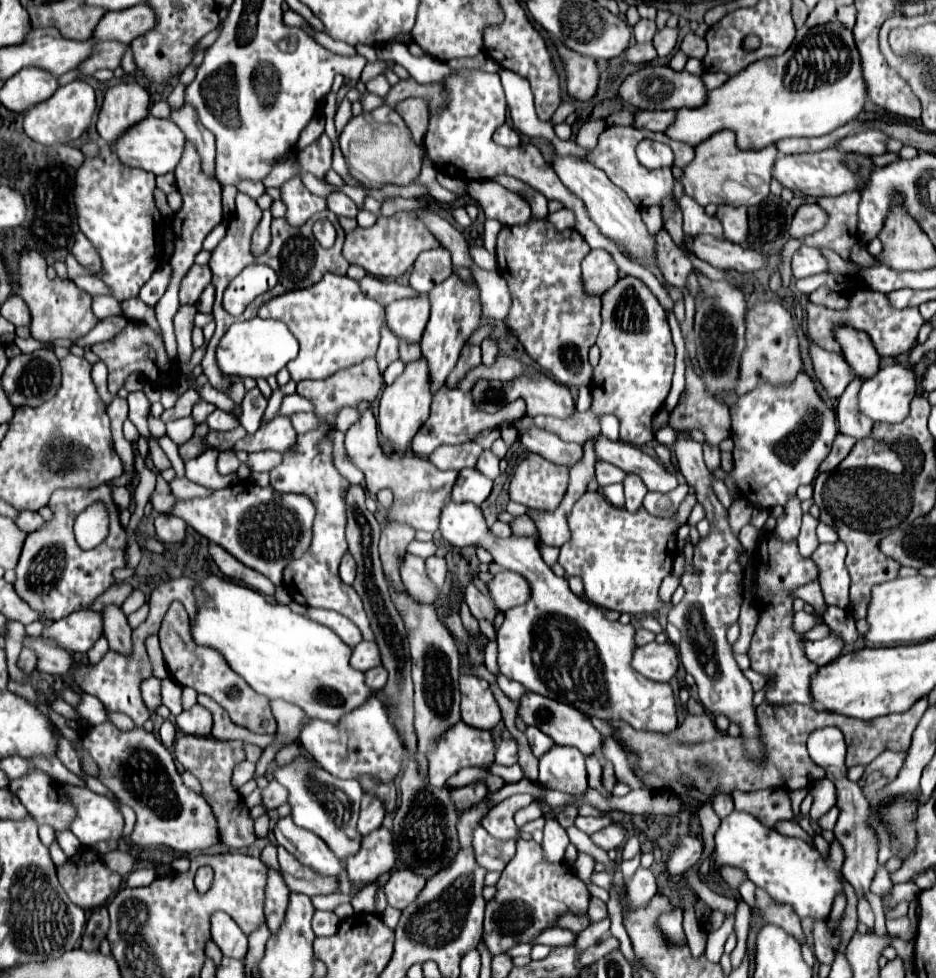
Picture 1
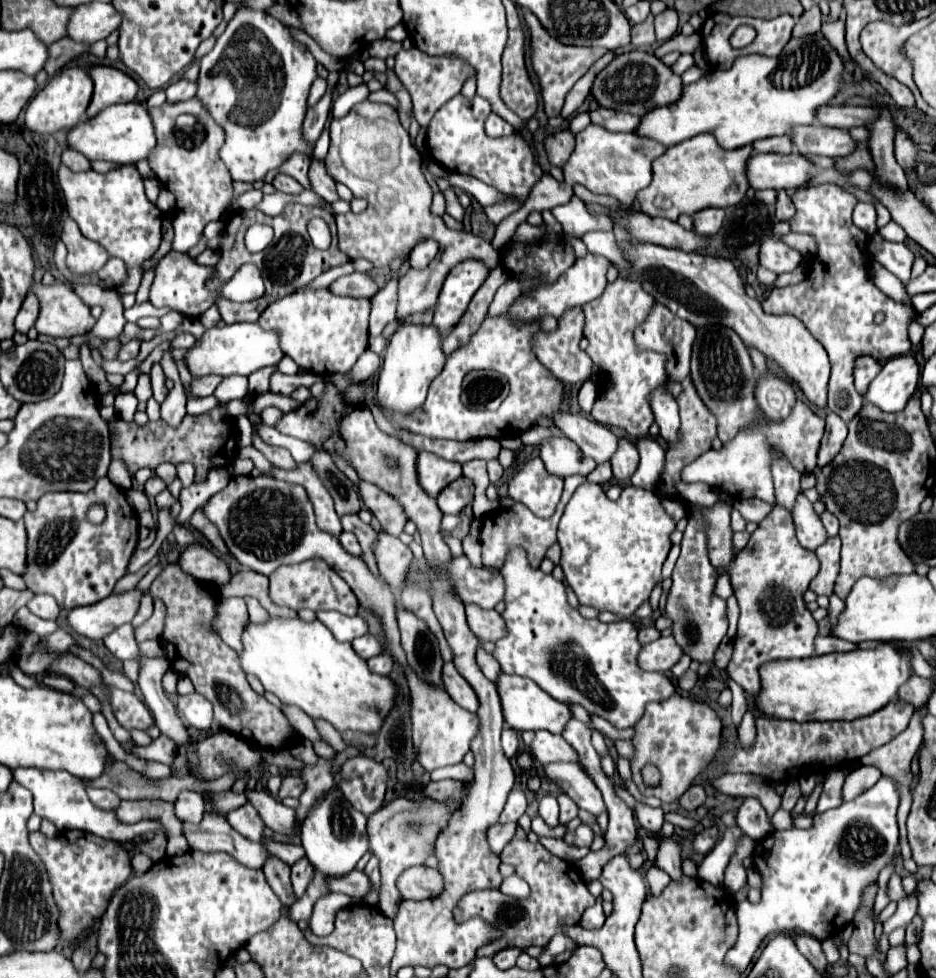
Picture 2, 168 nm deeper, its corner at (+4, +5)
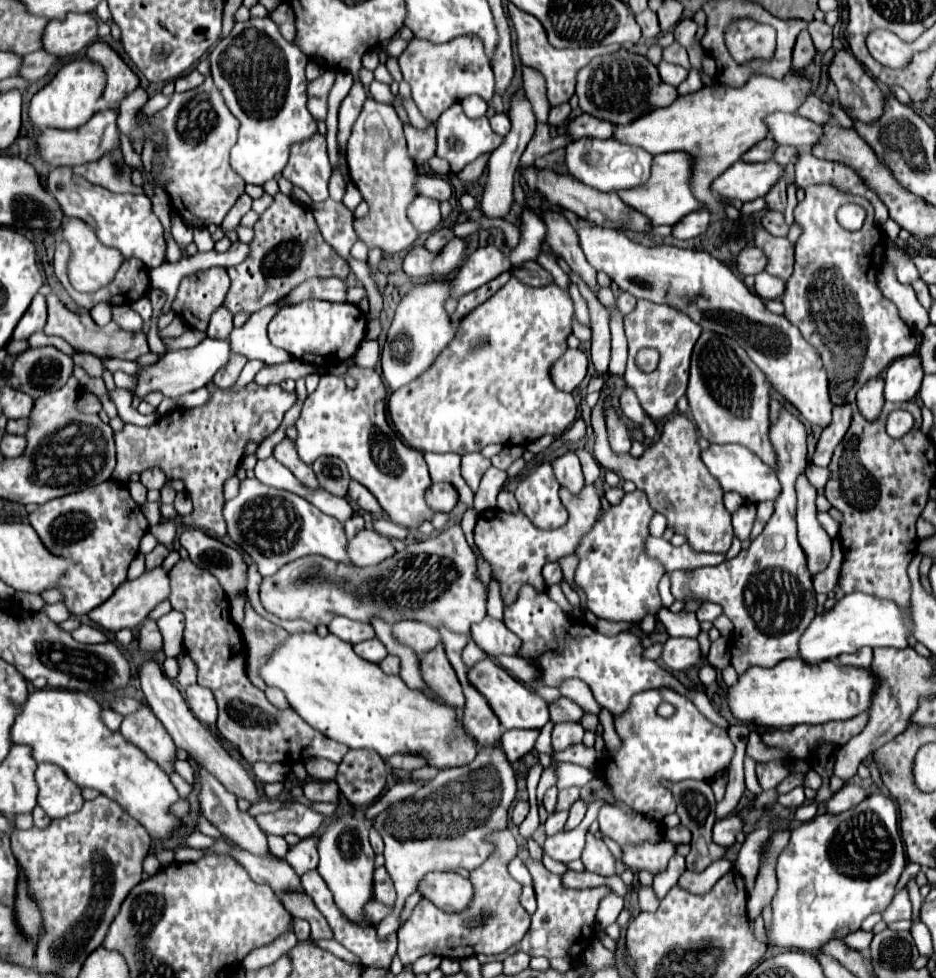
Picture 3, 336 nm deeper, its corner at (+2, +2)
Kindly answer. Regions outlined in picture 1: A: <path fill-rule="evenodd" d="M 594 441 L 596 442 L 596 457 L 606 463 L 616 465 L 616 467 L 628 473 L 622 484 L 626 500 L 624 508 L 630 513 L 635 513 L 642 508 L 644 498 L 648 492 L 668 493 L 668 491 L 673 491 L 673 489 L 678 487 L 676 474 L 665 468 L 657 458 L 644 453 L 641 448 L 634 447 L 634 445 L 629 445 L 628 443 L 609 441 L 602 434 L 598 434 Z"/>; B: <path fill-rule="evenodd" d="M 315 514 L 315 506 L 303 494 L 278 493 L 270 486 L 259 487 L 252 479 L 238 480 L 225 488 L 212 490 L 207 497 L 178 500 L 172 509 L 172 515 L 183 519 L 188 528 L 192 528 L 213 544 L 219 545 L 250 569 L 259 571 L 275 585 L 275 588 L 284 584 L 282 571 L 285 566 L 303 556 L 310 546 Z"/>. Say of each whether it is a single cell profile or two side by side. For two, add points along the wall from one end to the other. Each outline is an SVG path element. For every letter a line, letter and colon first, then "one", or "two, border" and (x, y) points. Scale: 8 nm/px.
A: two, border (628, 474), (636, 474), (648, 491)
B: one

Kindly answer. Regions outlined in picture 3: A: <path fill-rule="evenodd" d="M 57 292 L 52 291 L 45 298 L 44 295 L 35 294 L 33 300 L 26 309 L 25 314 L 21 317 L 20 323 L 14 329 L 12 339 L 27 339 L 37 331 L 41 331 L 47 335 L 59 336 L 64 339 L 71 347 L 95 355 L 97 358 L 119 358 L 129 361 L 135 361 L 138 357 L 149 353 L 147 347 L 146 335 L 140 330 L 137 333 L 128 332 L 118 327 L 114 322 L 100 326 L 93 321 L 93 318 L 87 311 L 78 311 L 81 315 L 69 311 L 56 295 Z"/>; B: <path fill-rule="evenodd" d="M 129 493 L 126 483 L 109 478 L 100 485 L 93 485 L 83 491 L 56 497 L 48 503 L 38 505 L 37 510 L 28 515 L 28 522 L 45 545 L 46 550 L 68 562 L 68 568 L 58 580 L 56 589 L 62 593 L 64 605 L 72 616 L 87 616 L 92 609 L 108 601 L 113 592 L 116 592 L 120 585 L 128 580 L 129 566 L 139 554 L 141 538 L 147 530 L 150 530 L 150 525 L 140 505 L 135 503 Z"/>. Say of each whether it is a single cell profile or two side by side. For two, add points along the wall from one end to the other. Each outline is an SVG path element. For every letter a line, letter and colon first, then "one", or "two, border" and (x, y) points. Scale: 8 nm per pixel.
A: two, border (46, 298), (47, 317), (42, 331)
B: one

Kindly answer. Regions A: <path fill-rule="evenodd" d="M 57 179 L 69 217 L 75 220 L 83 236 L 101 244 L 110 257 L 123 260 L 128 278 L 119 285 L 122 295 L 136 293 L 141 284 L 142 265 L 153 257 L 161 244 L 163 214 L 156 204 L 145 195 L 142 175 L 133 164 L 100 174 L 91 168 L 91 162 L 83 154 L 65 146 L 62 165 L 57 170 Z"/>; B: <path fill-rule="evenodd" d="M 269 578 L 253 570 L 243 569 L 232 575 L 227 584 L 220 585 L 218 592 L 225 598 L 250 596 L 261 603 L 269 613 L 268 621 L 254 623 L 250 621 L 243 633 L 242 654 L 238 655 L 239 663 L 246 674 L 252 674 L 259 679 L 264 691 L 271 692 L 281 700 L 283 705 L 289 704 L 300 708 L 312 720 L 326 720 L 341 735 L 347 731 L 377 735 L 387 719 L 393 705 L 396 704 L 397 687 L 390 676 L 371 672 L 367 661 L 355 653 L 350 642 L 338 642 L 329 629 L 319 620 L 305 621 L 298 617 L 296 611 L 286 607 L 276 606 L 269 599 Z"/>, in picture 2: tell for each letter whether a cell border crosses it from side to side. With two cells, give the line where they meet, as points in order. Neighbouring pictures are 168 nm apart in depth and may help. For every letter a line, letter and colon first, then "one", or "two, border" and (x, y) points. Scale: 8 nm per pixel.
A: two, border (62, 165), (64, 164), (76, 172), (91, 169)
B: two, border (270, 617), (284, 618), (297, 617)

